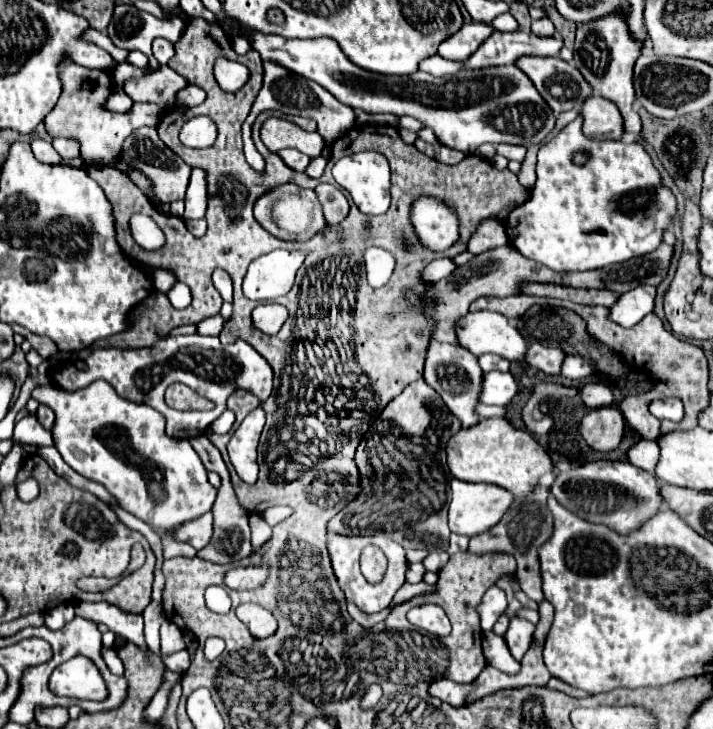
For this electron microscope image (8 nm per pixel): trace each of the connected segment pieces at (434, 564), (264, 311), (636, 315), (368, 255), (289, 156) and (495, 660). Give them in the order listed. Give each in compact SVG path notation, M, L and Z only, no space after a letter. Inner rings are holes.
M430 553L422 563L428 571L440 571L448 563L448 553Z
M260 303L252 311L252 323L266 335L274 335L280 331L284 321L288 319L288 311L278 303Z
M640 285L618 297L616 305L610 307L610 317L622 327L634 327L654 307L656 287Z
M368 247L364 249L364 265L366 265L366 277L372 287L382 287L394 269L394 257L380 249L380 247Z
M282 149L278 155L280 155L282 161L284 161L290 169L294 169L294 171L304 171L304 169L308 167L308 163L310 163L310 157L306 157L306 155L300 153L298 149Z
M492 631L484 633L482 647L484 647L486 661L492 667L496 667L496 669L500 669L500 671L504 671L508 675L516 675L520 671L520 663L512 657L512 653L508 653L508 645L500 635L496 635Z

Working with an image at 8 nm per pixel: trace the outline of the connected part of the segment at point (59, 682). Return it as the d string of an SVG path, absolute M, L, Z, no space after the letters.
M80 655L54 669L50 677L50 689L56 695L78 699L102 701L106 697L106 685L100 671L90 659Z

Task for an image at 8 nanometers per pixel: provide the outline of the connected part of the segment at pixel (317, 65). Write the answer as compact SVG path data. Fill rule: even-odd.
M228 21L228 25L232 35L248 37L252 49L256 49L264 61L280 63L286 69L316 81L352 109L362 109L370 115L410 115L422 121L424 127L430 127L440 145L464 155L474 153L484 143L516 143L524 147L542 143L554 129L552 109L546 107L546 101L538 95L532 81L528 81L516 65L462 69L456 75L444 77L432 77L424 71L416 71L406 77L388 77L352 65L340 51L338 43L328 37L286 39L280 35L266 35L256 29L240 29L234 21Z

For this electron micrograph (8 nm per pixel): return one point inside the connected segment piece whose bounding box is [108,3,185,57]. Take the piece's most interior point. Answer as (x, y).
(129, 29)

